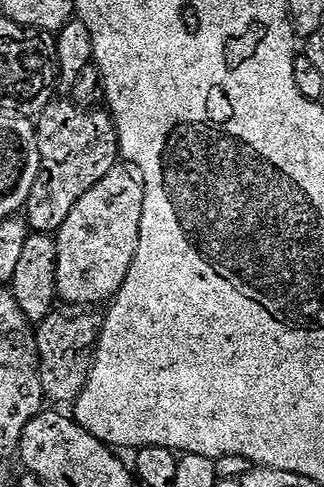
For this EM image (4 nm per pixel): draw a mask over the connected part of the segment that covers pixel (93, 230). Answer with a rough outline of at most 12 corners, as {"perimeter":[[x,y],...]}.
{"perimeter":[[118,167],[86,191],[56,239],[56,269],[125,281],[144,180]]}

